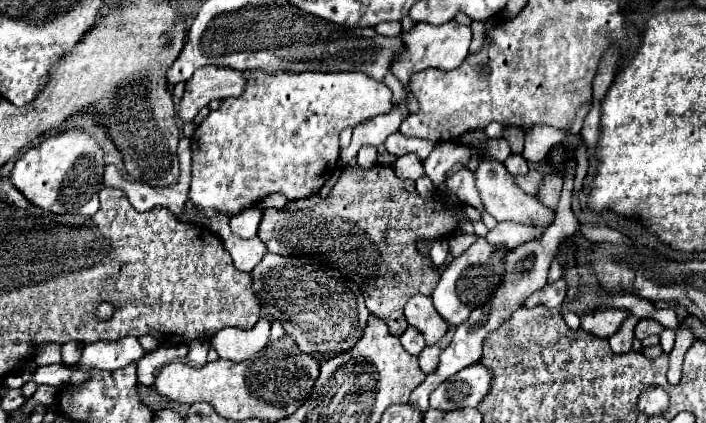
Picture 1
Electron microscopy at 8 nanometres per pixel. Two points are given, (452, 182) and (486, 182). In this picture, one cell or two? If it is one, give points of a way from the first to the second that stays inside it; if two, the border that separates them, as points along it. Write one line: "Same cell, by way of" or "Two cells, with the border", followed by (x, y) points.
Two cells, with the border (474, 172), (476, 187), (480, 192), (484, 209), (498, 222)

